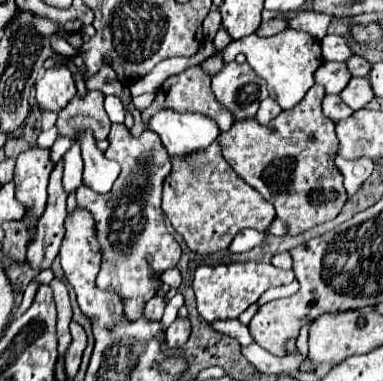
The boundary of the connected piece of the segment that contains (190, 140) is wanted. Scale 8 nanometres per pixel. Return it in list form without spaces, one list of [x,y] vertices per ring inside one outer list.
[[[161,110],[151,118],[149,126],[161,136],[169,156],[183,160],[195,152],[207,150],[207,146],[219,136],[217,124],[203,114],[177,114],[173,110]]]

